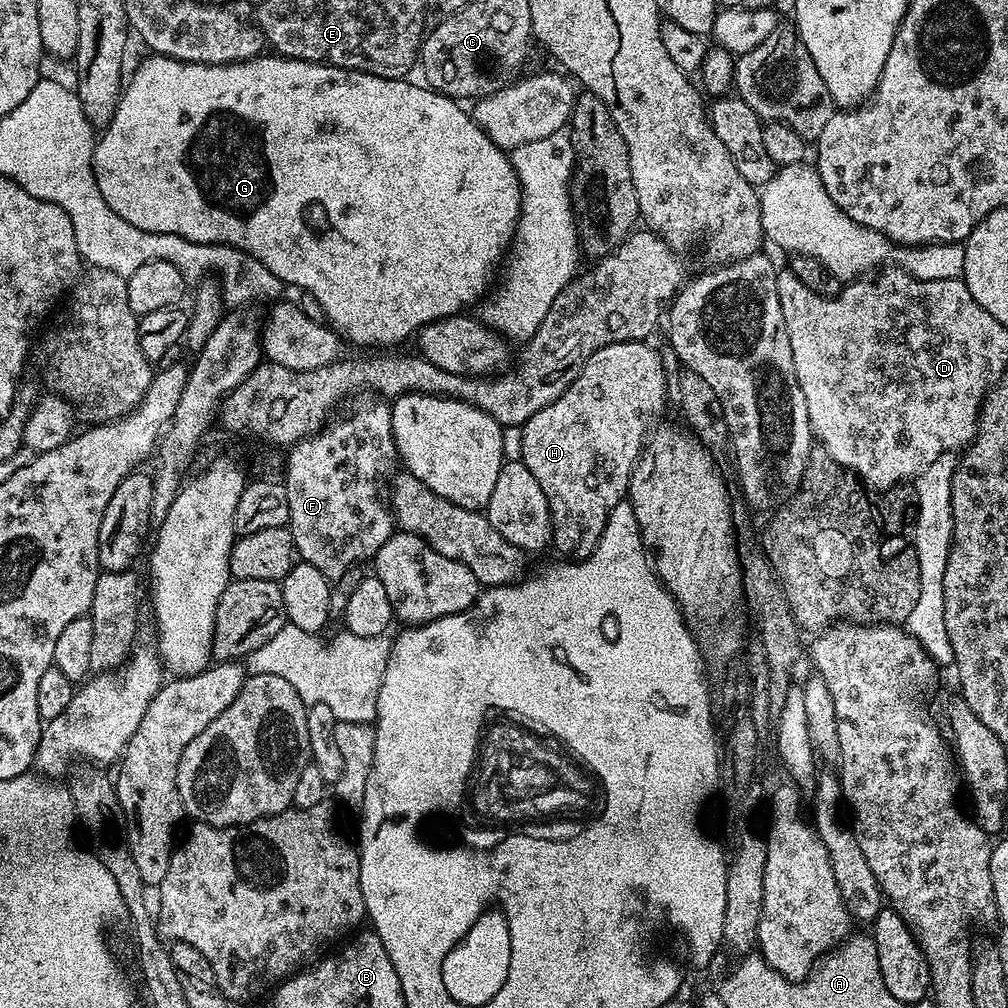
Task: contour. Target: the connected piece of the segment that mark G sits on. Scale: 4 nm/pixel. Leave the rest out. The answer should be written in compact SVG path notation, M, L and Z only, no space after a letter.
M161 54L149 55L149 60L144 60L136 68L136 73L127 77L126 83L120 93L120 105L114 110L114 118L103 129L104 136L95 141L92 153L92 162L96 173L96 185L100 193L112 210L117 212L122 218L126 218L134 226L138 226L147 232L161 232L162 234L178 234L190 242L199 244L227 244L233 248L240 249L241 252L248 253L254 257L259 264L264 266L265 273L277 276L280 280L285 280L288 284L293 284L296 288L305 288L314 299L320 303L320 308L324 311L323 319L337 333L349 336L356 344L377 344L377 349L384 350L387 344L394 344L411 337L426 324L437 320L455 316L467 304L475 305L477 301L485 295L484 287L488 284L488 275L492 272L492 267L496 264L496 259L500 256L500 247L507 245L510 234L515 233L516 221L520 219L520 183L516 177L516 172L512 168L512 161L509 153L505 149L499 148L481 128L476 125L475 120L467 111L464 112L459 103L451 96L443 96L441 92L436 92L423 83L411 84L411 79L382 78L369 72L359 72L353 68L339 68L333 64L319 64L309 60L295 60L290 56L279 54L261 54L249 60L234 60L226 64L202 64L197 62L185 62L176 60L173 56L163 56Z

